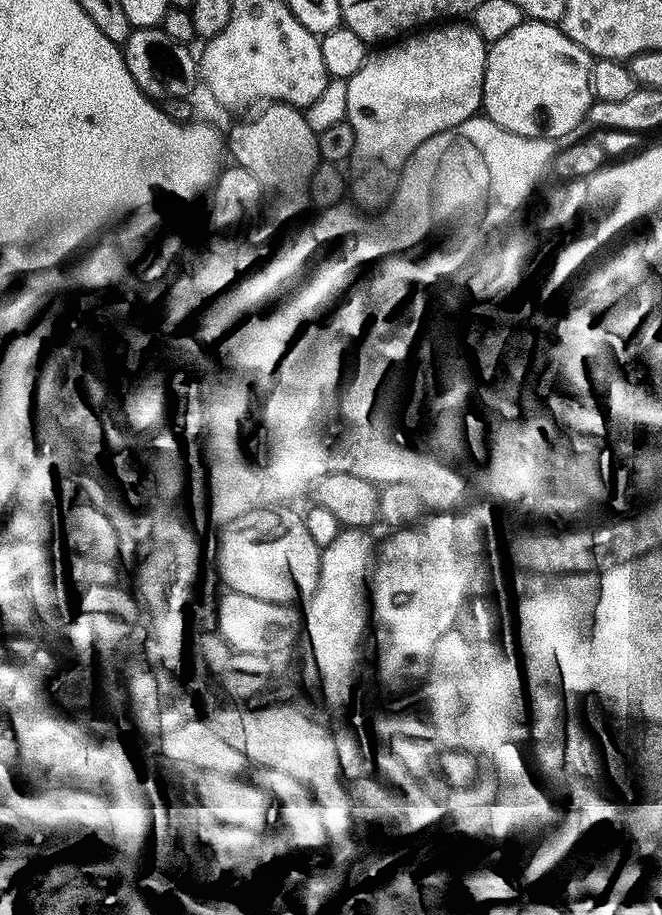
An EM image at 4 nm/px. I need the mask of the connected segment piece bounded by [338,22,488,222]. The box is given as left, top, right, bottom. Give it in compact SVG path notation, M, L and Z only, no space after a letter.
M464 22L461 28L440 27L444 26L416 30L401 35L395 42L377 47L369 55L362 74L358 74L358 78L347 85L346 123L350 130L350 142L346 146L346 154L338 161L342 182L340 198L345 210L347 208L349 214L358 220L376 222L387 215L404 159L419 144L426 142L426 138L445 132L450 126L462 122L477 111L486 70L488 44L480 37L478 30L474 30L471 22Z

